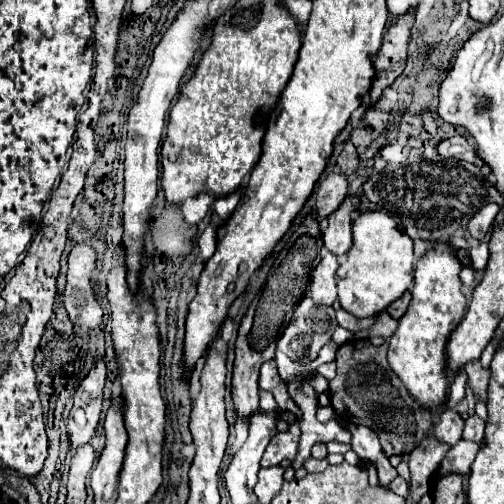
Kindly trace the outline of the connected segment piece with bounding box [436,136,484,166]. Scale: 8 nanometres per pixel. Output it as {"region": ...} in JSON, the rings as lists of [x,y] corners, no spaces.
{"region":[[[452,136],[452,138],[446,138],[438,144],[438,154],[442,158],[456,158],[456,160],[464,160],[464,162],[472,162],[476,166],[482,166],[484,162],[476,156],[476,150],[466,142],[466,138],[462,136]]]}

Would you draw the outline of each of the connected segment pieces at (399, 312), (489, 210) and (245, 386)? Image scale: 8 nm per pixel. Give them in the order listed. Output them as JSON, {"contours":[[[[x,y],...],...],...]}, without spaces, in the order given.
{"contours":[[[[404,292],[404,296],[400,296],[396,302],[392,302],[388,308],[386,308],[386,312],[392,316],[392,318],[402,318],[404,316],[404,312],[408,310],[408,304],[410,304],[410,292]]],[[[486,204],[484,208],[480,208],[480,212],[476,212],[476,214],[472,216],[472,220],[468,222],[468,230],[470,230],[470,234],[472,234],[474,238],[482,240],[482,238],[490,232],[492,222],[494,222],[498,210],[500,210],[498,204]]],[[[256,300],[252,302],[250,310],[246,312],[240,330],[238,340],[234,344],[234,374],[232,374],[232,400],[236,408],[238,418],[250,418],[258,410],[258,374],[262,362],[270,360],[274,356],[274,346],[268,346],[266,350],[254,350],[248,342],[250,330],[252,330],[252,318],[254,318]]]]}

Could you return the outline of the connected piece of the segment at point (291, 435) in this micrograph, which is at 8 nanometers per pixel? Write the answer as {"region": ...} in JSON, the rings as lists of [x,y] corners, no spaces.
{"region":[[[298,422],[290,424],[286,432],[276,432],[276,436],[272,436],[270,444],[264,450],[262,456],[262,466],[278,466],[280,462],[288,460],[294,462],[296,452],[298,452],[298,440],[300,440],[300,426]]]}

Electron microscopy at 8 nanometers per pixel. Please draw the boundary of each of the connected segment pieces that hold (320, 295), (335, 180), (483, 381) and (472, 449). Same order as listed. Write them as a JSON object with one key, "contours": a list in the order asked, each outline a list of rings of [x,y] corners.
{"contours":[[[[322,250],[322,260],[310,274],[310,284],[308,284],[308,294],[316,304],[332,306],[338,300],[336,270],[338,270],[336,256],[328,250]]],[[[334,170],[326,178],[322,178],[320,186],[316,190],[316,214],[318,214],[318,220],[332,214],[342,204],[346,194],[348,194],[348,182],[346,182],[344,174]]],[[[472,360],[464,368],[468,372],[468,386],[474,390],[476,400],[486,402],[486,388],[488,388],[488,382],[490,382],[490,370],[482,368],[480,360]]],[[[460,440],[456,446],[452,446],[448,450],[444,460],[440,462],[438,478],[446,476],[446,474],[466,474],[466,472],[470,472],[470,466],[472,466],[478,450],[480,450],[480,446],[476,442]]]]}

